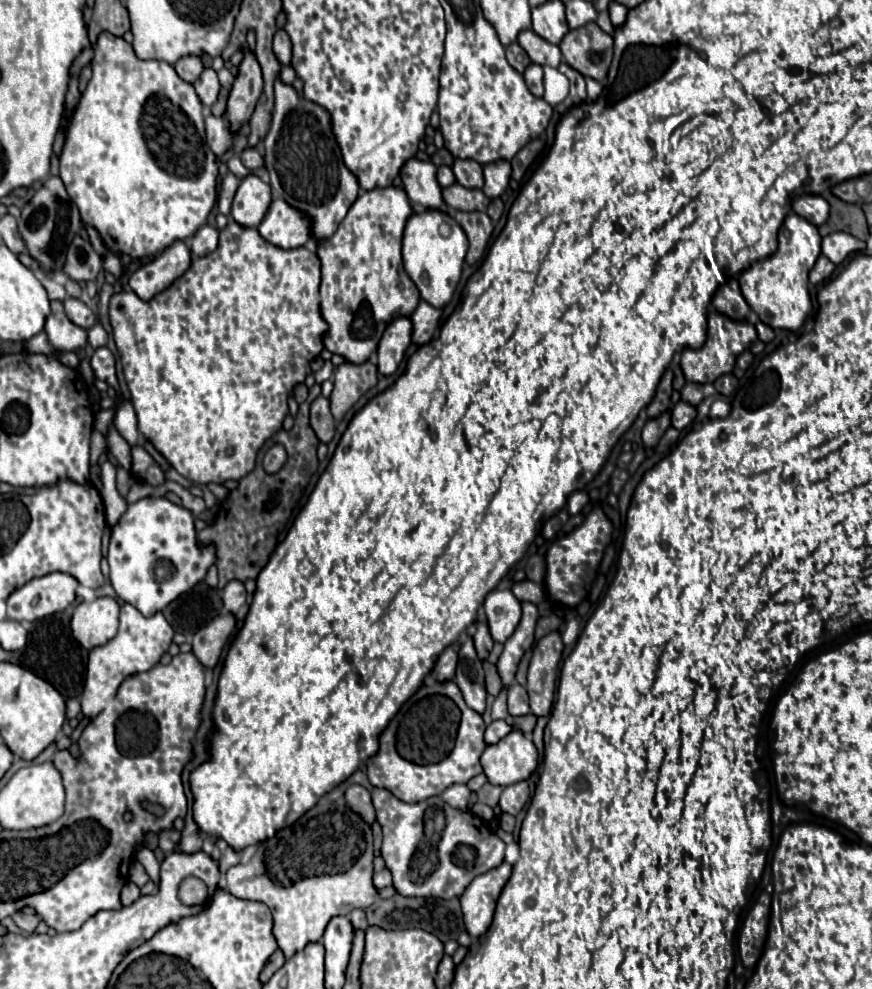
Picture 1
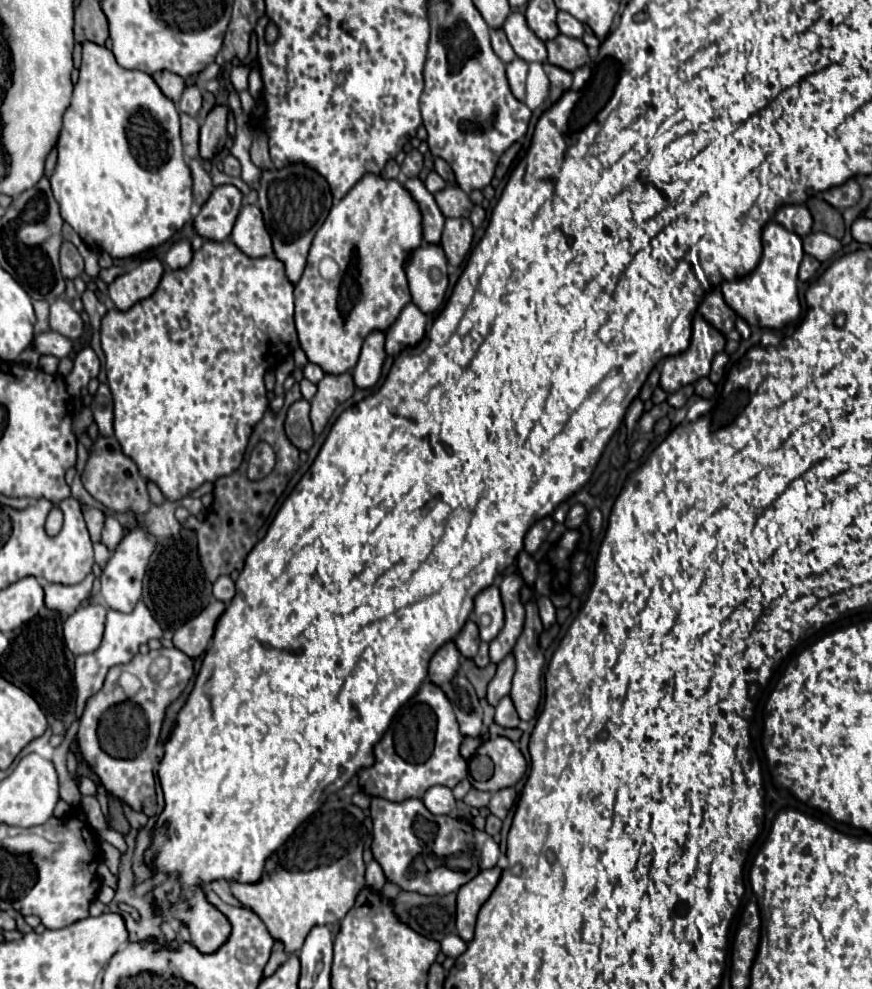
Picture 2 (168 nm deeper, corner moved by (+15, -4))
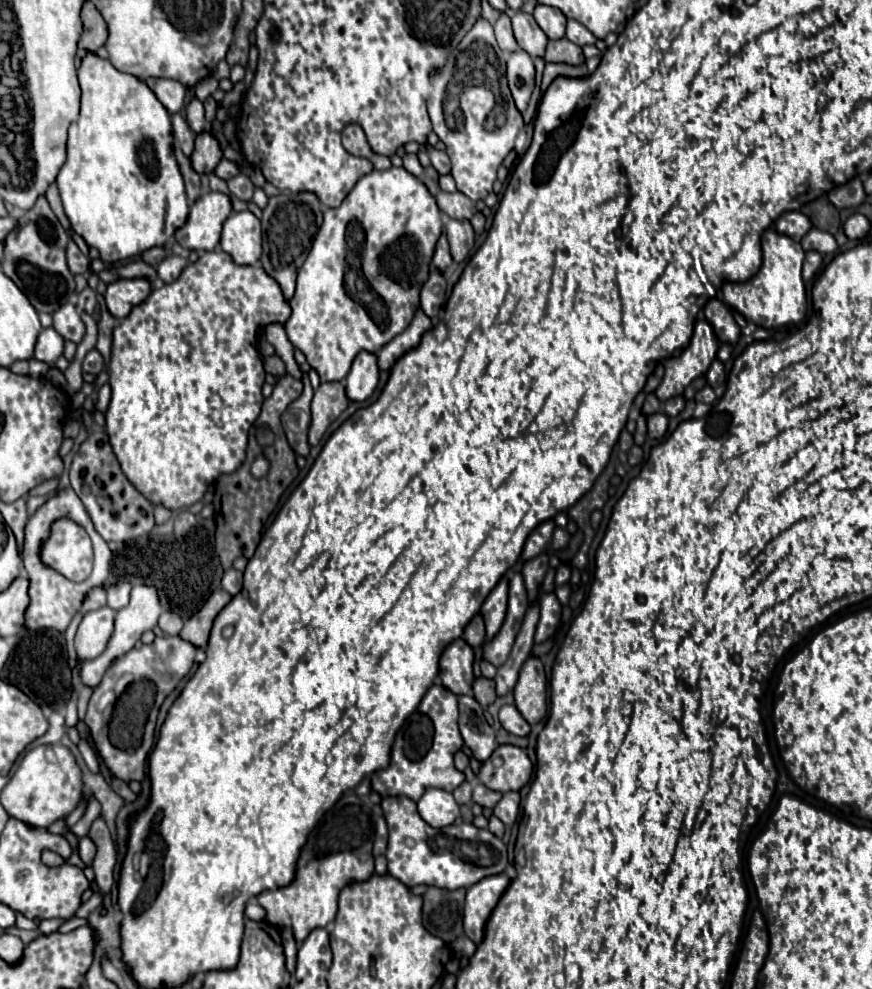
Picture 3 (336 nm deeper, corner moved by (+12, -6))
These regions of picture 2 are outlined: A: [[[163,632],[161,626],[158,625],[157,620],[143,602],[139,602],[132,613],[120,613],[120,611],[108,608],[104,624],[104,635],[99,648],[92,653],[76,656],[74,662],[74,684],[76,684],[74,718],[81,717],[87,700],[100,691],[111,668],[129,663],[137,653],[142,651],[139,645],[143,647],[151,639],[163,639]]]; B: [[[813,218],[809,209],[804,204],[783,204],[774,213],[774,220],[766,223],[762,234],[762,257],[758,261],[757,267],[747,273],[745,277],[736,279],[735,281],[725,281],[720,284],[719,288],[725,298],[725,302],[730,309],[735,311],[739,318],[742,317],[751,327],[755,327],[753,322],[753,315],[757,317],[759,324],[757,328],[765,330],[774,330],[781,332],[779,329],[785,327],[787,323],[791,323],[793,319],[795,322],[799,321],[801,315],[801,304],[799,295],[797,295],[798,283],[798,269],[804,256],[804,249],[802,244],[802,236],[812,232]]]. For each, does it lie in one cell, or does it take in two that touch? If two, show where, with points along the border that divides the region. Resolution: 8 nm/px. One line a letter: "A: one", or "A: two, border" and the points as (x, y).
A: one
B: two, border (774, 220), (788, 229), (801, 236)

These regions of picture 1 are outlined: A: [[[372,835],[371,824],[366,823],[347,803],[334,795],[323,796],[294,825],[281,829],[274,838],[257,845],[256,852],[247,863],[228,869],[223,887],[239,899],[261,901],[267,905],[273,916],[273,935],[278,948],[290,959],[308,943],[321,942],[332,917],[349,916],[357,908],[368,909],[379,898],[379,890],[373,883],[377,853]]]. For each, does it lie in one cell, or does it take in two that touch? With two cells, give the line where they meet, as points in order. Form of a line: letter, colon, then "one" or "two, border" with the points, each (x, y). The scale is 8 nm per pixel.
A: one

